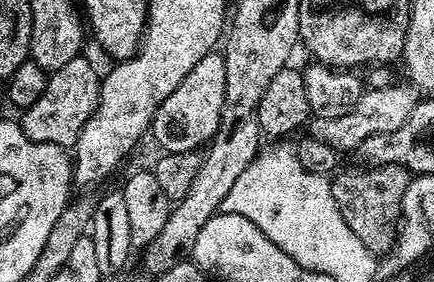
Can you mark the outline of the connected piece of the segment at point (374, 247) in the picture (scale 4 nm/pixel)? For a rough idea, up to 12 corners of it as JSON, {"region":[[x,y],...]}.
{"region":[[408,168],[333,178],[354,237],[383,257],[398,243]]}

